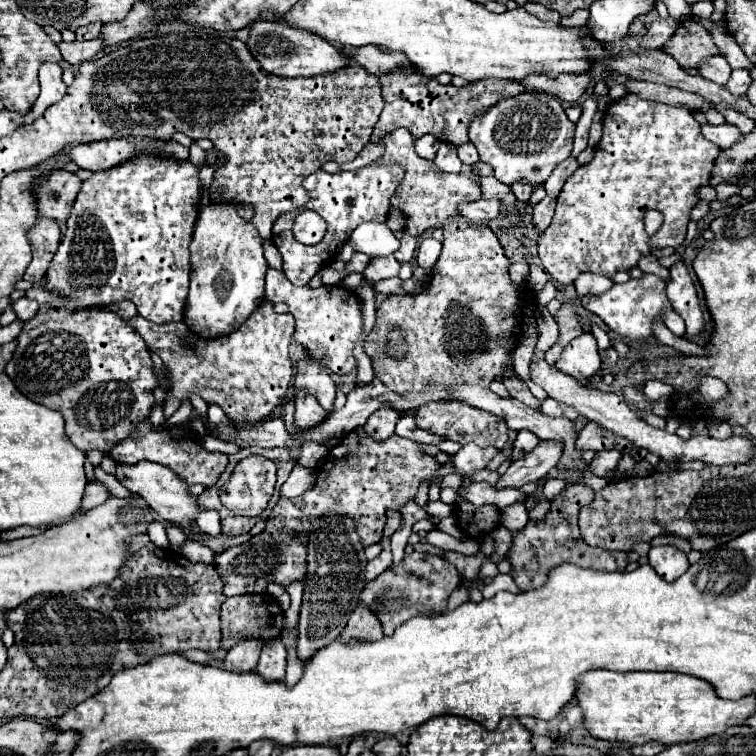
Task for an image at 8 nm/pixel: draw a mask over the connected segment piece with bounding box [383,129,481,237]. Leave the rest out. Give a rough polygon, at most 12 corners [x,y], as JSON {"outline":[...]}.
{"outline":[[407,129],[385,141],[405,177],[391,197],[405,231],[421,235],[475,201],[481,187],[421,159]]}

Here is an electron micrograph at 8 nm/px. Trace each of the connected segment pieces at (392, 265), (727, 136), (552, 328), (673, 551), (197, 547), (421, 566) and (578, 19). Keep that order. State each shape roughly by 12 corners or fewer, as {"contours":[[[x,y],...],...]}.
{"contours":[[[393,255],[373,257],[363,271],[369,283],[399,275]],[[703,123],[701,133],[719,147],[743,137],[737,127]],[[546,306],[539,307],[539,338],[534,355],[544,358],[557,341],[557,323]],[[671,545],[651,547],[649,565],[665,581],[689,569],[687,555]],[[187,539],[179,553],[193,563],[213,563],[215,553]],[[413,551],[361,591],[385,637],[419,613],[443,613],[461,577]],[[578,9],[561,24],[582,27],[587,23],[588,9]]]}

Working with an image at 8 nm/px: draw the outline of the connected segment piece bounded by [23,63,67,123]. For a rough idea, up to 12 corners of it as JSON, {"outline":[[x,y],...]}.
{"outline":[[43,63],[39,93],[23,123],[41,117],[63,97],[61,65]]}

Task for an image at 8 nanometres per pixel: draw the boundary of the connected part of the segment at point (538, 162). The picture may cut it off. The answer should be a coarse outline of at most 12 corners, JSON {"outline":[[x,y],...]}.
{"outline":[[523,91],[469,123],[495,179],[545,183],[573,149],[553,95]]}

